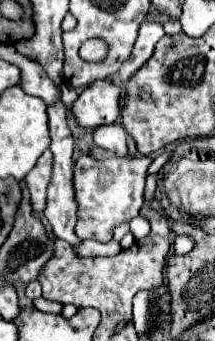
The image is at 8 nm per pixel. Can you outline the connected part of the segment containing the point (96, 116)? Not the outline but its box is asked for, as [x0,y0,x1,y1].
[71,79,119,129]

